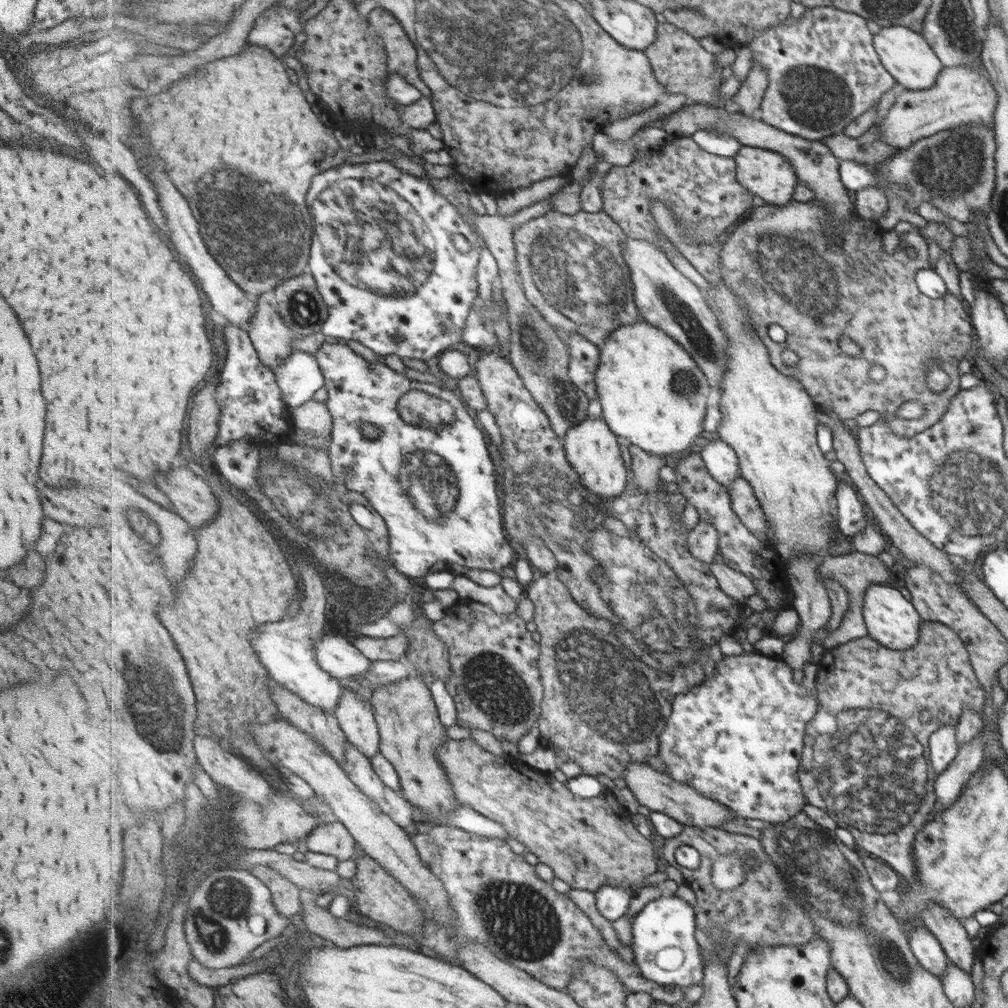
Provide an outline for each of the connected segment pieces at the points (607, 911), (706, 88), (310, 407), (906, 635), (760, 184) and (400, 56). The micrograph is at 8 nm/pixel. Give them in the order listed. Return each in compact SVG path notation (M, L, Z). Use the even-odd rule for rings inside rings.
M603 885L596 890L595 896L598 902L598 909L609 920L619 920L625 916L630 909L630 904L636 896L636 891L625 888L621 885Z
M674 21L658 23L658 37L644 53L650 57L655 76L666 86L669 93L685 95L690 102L703 105L718 104L722 100L720 88L725 80L723 70L718 67L715 54L707 52L698 38L693 38L685 30L677 28Z
M311 399L292 413L293 423L305 432L305 437L313 438L319 444L319 448L328 450L332 442L334 420L327 400L319 402L319 400Z
M879 583L870 584L862 596L861 614L866 636L875 639L881 646L891 650L907 650L918 644L921 616L917 616L913 606L897 592L897 589Z
M743 145L734 157L738 163L738 178L753 195L765 203L778 206L793 200L793 188L798 185L798 174L783 155L766 148Z
M377 6L367 16L369 24L373 30L380 36L383 48L388 53L388 74L400 72L413 86L416 86L425 97L431 99L432 90L430 86L422 79L420 67L420 52L416 43L410 38L398 17L384 7Z

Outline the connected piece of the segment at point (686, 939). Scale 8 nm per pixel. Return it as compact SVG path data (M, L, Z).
M664 892L660 899L655 898L643 905L632 927L635 962L640 966L642 975L663 986L703 986L705 958L697 942L696 928L695 906L681 900L679 896Z

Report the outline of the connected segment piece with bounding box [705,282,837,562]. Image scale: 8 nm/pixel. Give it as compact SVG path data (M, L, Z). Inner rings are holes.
M726 282L713 285L706 295L713 313L719 318L721 327L726 331L730 345L726 348L726 371L722 382L722 393L718 408L722 420L717 427L716 436L730 444L737 452L742 476L755 489L760 498L766 518L773 527L775 540L779 542L774 549L783 562L803 553L818 553L829 540L827 526L833 520L829 498L836 489L835 476L829 472L823 454L815 446L815 427L818 419L811 396L805 394L802 383L789 375L784 375L771 362L770 350L763 342L758 330L751 324L751 314L747 305L739 299Z

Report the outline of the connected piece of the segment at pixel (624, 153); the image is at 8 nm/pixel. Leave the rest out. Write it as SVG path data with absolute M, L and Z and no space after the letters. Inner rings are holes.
M597 132L591 145L595 148L595 153L612 167L625 167L631 165L635 160L634 154L637 147L632 141L632 137L628 140L614 140L608 138L603 132Z

